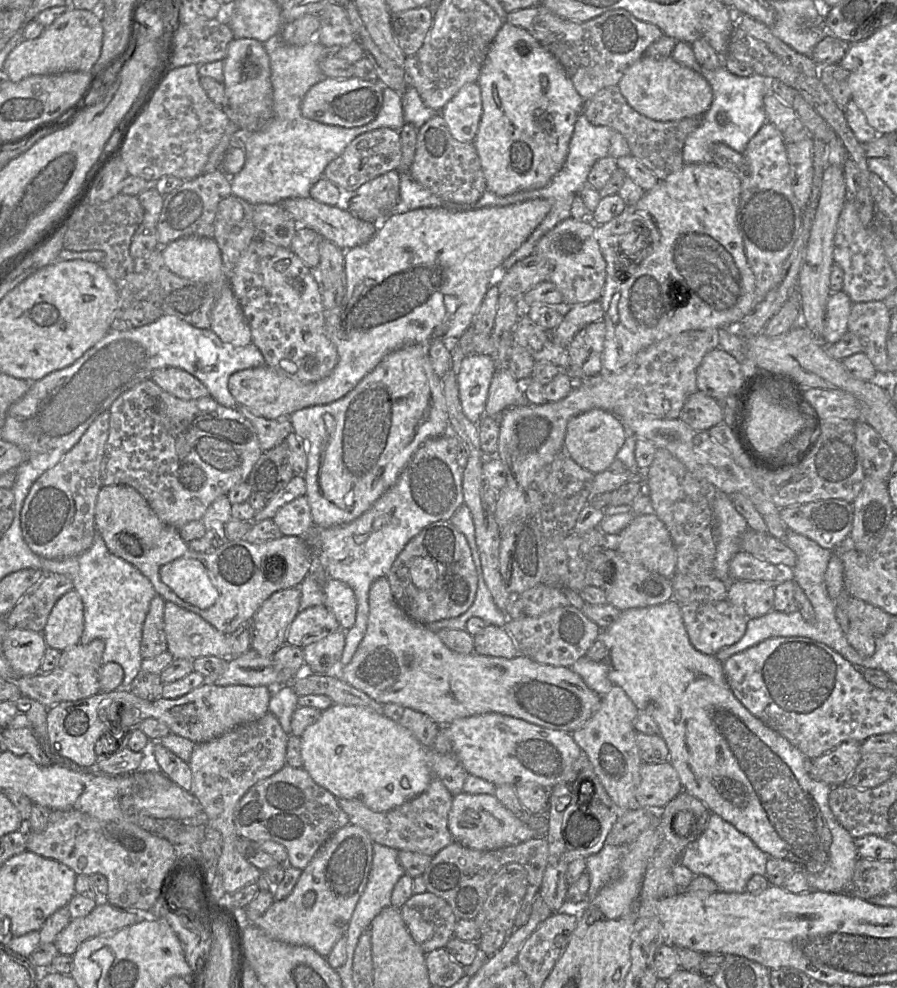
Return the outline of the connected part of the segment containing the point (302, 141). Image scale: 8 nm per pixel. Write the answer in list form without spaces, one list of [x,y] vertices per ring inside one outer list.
[[[280,33],[270,37],[263,43],[270,59],[271,83],[273,89],[272,116],[259,129],[250,133],[239,133],[233,144],[242,146],[246,159],[240,173],[231,176],[231,194],[240,197],[252,205],[280,204],[288,198],[310,197],[311,187],[323,177],[326,166],[337,158],[350,142],[360,134],[381,127],[389,127],[400,131],[405,124],[402,107],[402,95],[386,87],[383,90],[382,106],[374,120],[358,127],[342,127],[338,125],[323,124],[308,118],[301,113],[301,103],[308,90],[324,78],[319,67],[319,61],[335,50],[330,50],[315,39],[305,45],[294,46],[287,44]]]

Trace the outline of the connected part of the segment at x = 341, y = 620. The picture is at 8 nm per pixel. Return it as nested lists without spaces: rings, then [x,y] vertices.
[[[327,578],[323,584],[324,605],[333,613],[341,630],[349,630],[356,621],[357,601],[354,591],[346,583]]]

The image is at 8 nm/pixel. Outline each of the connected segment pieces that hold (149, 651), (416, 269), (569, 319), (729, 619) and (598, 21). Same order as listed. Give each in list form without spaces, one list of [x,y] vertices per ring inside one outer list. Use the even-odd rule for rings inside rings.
[[[156,595],[150,602],[142,628],[140,644],[142,659],[156,657],[168,649],[164,632],[165,602],[159,595]]]
[[[529,199],[522,202],[506,205],[491,206],[473,210],[451,211],[443,207],[425,207],[409,211],[395,211],[388,215],[378,225],[375,235],[365,244],[344,250],[345,295],[341,303],[334,309],[325,311],[325,333],[334,344],[338,353],[338,362],[332,372],[316,382],[299,381],[278,373],[268,365],[249,368],[234,372],[228,379],[228,389],[236,403],[245,406],[255,416],[267,419],[276,419],[282,416],[290,417],[297,410],[334,402],[344,397],[371,372],[379,362],[390,352],[410,344],[421,344],[429,347],[434,341],[443,341],[448,338],[459,338],[471,325],[473,318],[485,296],[489,286],[502,272],[502,263],[530,236],[533,230],[549,212],[551,204],[546,199]]]
[[[600,301],[566,307],[561,323],[551,332],[551,340],[560,346],[567,347],[572,338],[586,325],[602,320],[603,309]]]
[[[728,599],[712,603],[692,602],[680,605],[680,609],[692,646],[705,655],[715,656],[721,649],[734,645],[747,629],[748,618]]]
[[[542,4],[507,13],[505,21],[528,31],[562,65],[578,94],[584,99],[582,113],[593,125],[609,126],[626,139],[630,154],[639,159],[658,178],[663,180],[680,170],[683,165],[682,149],[687,135],[695,130],[701,116],[673,121],[658,121],[646,117],[633,109],[621,94],[618,82],[628,67],[641,58],[647,47],[657,40],[662,31],[656,25],[635,18],[625,9],[615,9],[585,22],[562,18]]]

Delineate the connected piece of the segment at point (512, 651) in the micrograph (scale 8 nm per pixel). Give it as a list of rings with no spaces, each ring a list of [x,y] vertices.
[[[487,625],[473,637],[474,652],[479,655],[512,659],[518,655],[516,644],[504,628]]]

